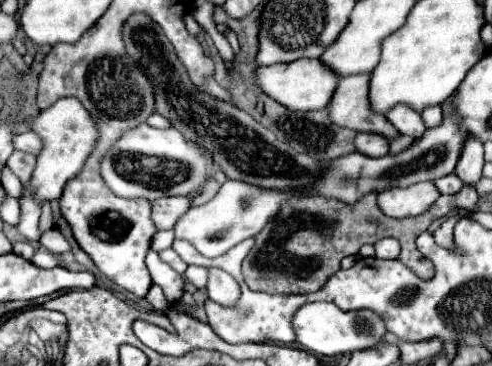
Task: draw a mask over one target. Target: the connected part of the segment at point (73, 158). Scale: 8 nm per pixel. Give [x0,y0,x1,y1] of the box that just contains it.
[17,97,97,241]

